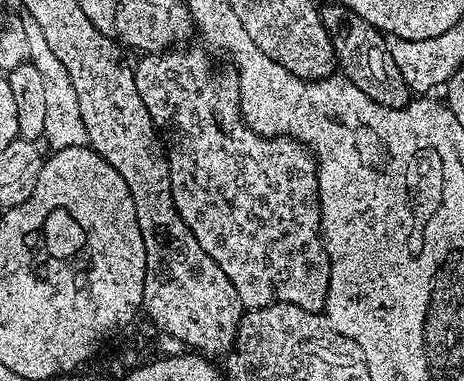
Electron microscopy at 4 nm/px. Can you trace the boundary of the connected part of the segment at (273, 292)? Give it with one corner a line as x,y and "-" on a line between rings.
187,46
185,49
167,49
155,51
141,56
139,63
133,64
136,90
140,92
140,101
148,109
155,124
160,125
165,138
170,138
168,158
170,161
170,192
174,207
179,211
179,217
194,234
204,253
212,257
239,295
243,308
253,309
267,307
273,303
287,303
300,305
300,309
321,312
326,306
328,297
328,281
330,280
330,258
326,252
326,245
322,238
322,214
318,209
318,164
313,155
303,143
289,139
287,135
261,135
248,127
242,120
242,112
238,109
238,76
234,73
221,75
214,68
214,63
198,47

